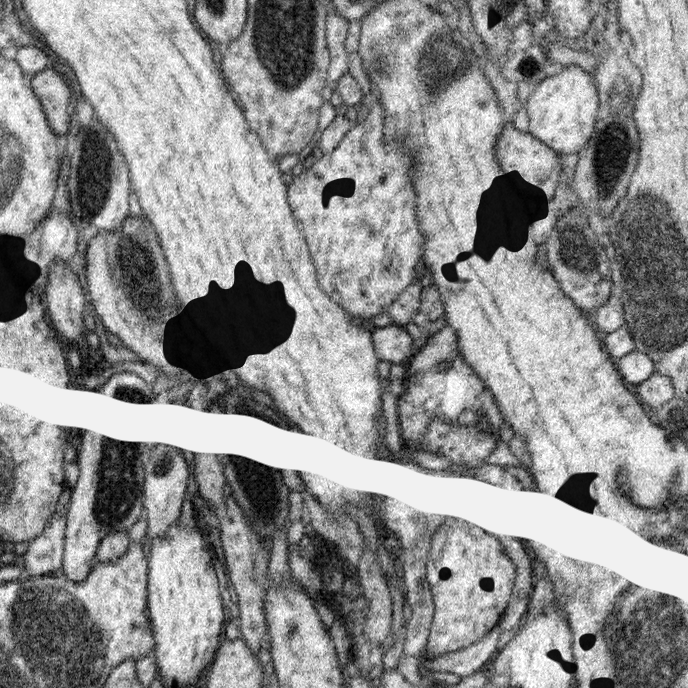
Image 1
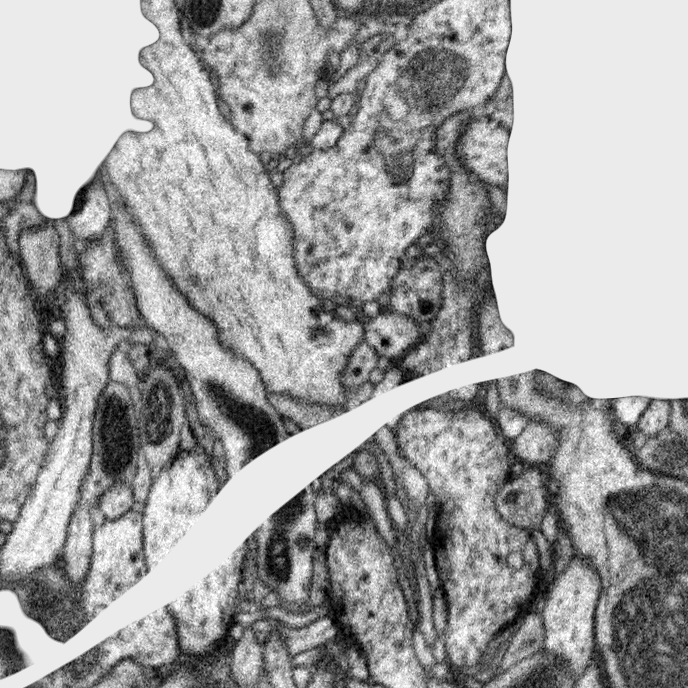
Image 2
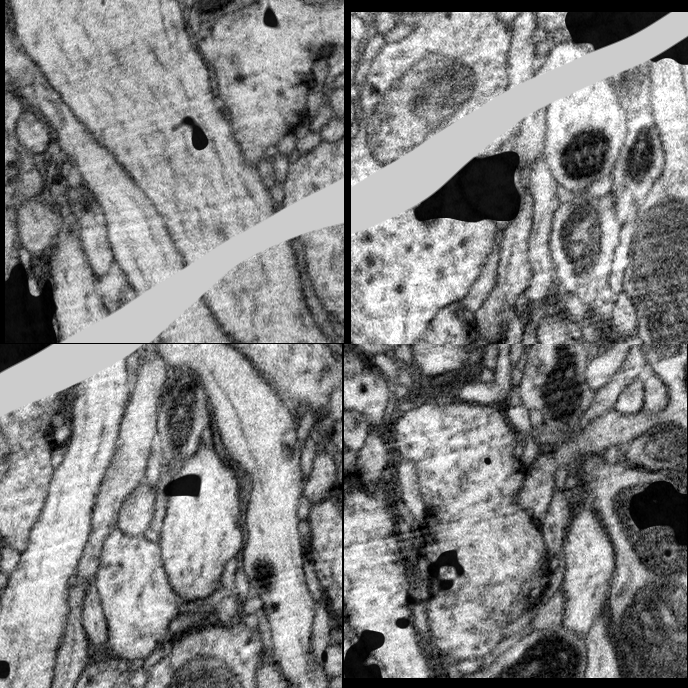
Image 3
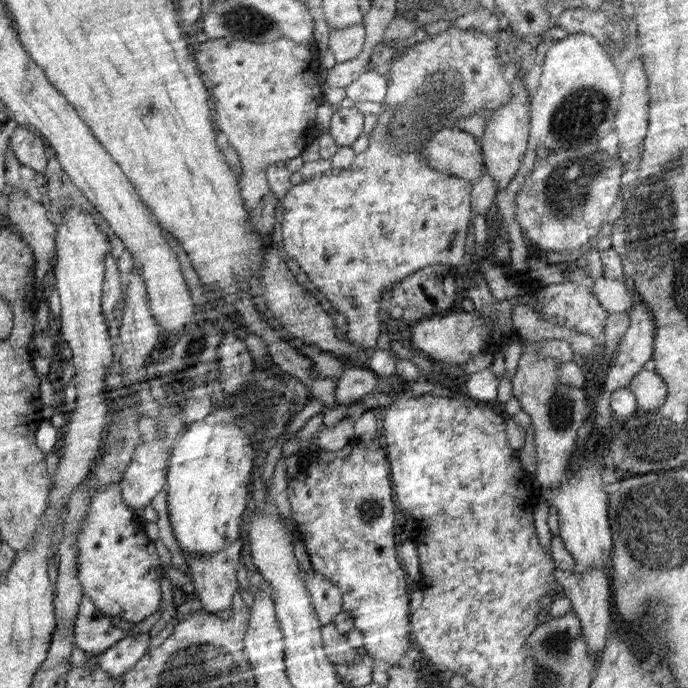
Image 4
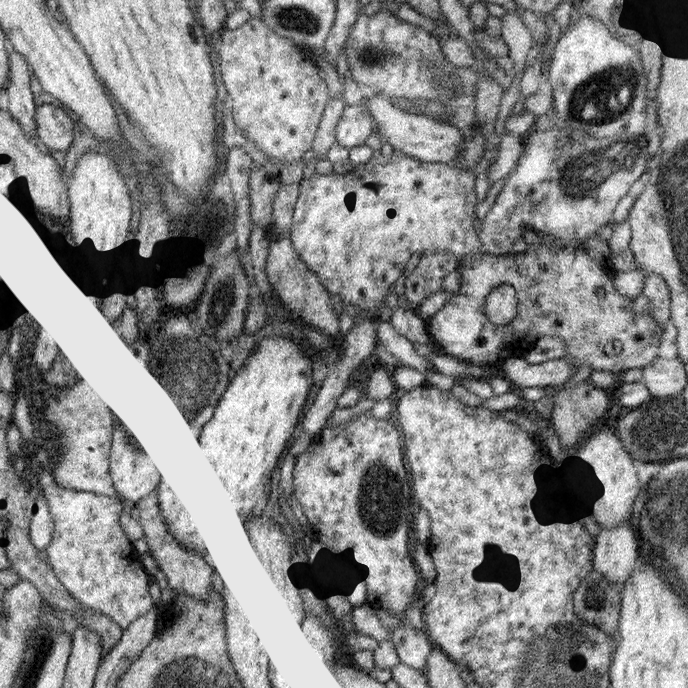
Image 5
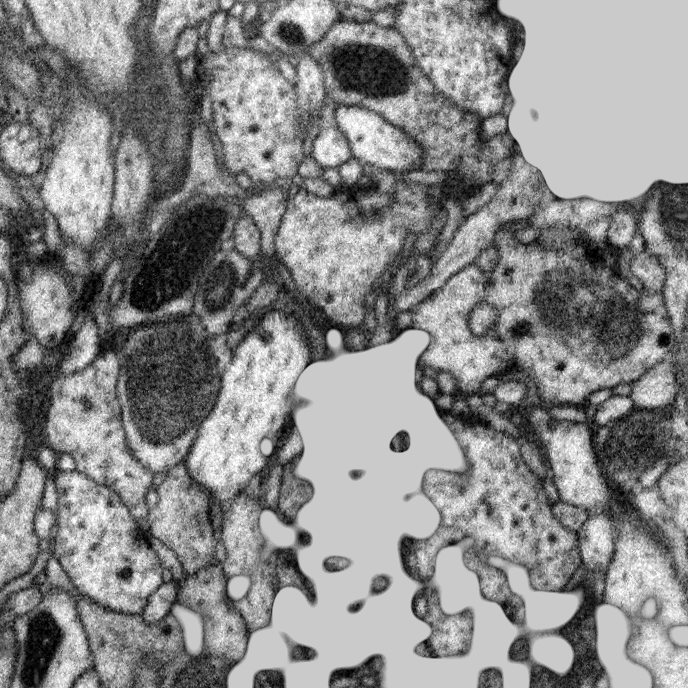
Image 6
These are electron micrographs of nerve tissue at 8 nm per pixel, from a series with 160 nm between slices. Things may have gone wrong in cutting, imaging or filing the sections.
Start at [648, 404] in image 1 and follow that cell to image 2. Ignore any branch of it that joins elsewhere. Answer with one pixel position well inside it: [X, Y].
[656, 418]

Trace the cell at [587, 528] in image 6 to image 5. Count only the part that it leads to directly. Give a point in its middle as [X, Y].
[616, 549]

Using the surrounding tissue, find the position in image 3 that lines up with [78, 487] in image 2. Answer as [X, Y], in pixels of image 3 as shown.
[89, 510]

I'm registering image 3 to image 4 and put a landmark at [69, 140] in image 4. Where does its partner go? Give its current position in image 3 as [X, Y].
[66, 126]

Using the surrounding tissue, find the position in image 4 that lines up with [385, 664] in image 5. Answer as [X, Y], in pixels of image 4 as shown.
[371, 675]

